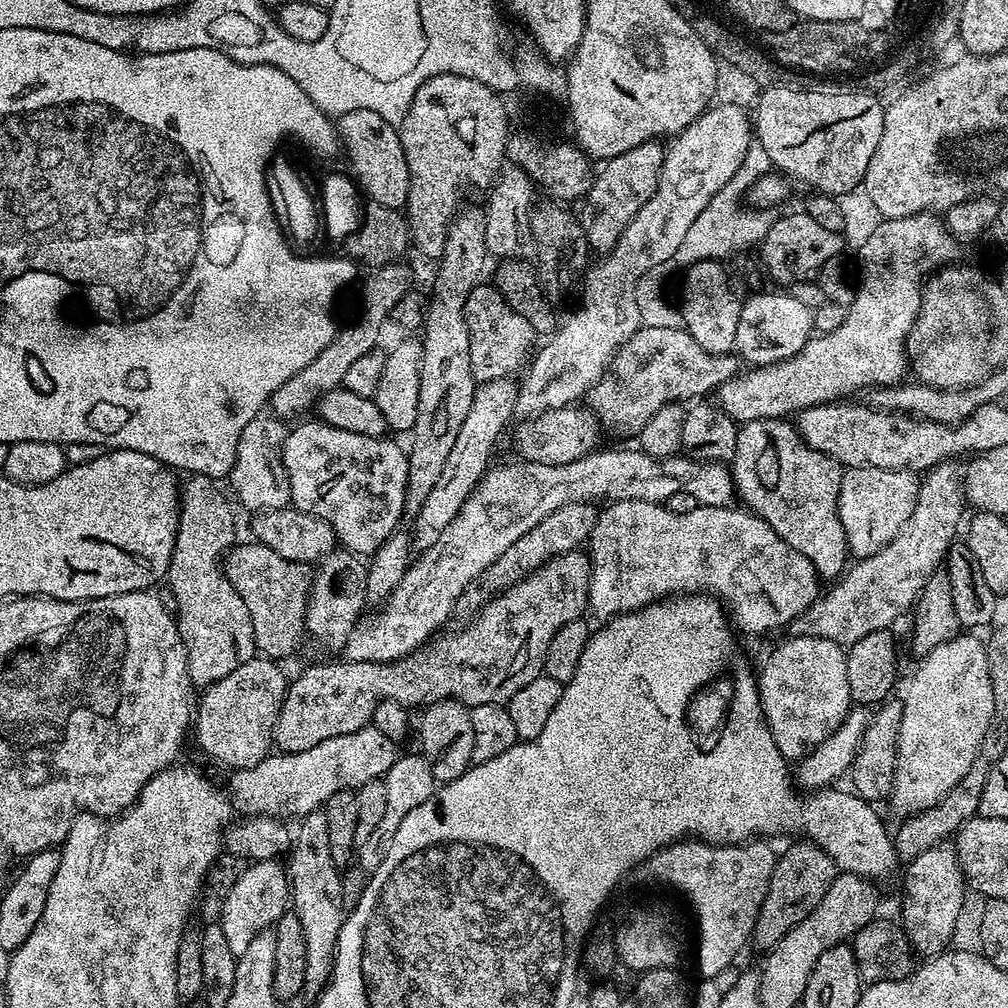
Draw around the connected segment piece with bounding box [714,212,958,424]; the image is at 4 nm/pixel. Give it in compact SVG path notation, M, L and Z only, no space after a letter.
M919 212L893 220L881 219L879 223L860 244L856 297L844 313L842 326L838 326L838 330L813 335L792 357L764 367L749 367L741 371L736 379L726 381L721 388L716 389L714 400L727 416L740 424L749 424L755 420L779 420L819 404L834 404L855 397L852 396L855 392L886 388L905 379L909 367L906 351L908 335L916 321L926 281L937 270L955 261L952 259L956 256L958 241L946 227L945 221L930 212Z

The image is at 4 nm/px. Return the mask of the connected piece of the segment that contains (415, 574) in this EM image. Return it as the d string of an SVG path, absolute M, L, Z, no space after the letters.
M608 448L605 452L594 450L582 458L569 464L546 466L533 460L519 462L520 464L500 464L489 467L484 473L476 488L462 502L462 510L454 514L454 522L446 526L446 531L438 537L434 546L423 549L414 562L409 563L408 572L402 578L400 585L383 601L384 613L377 620L361 618L356 622L356 629L350 634L342 649L348 660L373 660L374 662L388 662L401 660L415 652L420 645L425 644L436 633L439 633L444 623L456 612L456 603L460 595L486 571L491 564L522 534L534 530L546 514L554 514L562 506L573 502L611 502L613 500L641 500L664 504L671 496L681 492L690 494L697 505L706 508L726 508L737 499L736 486L732 483L731 471L723 463L710 460L694 460L690 456L677 454L675 456L647 456L646 453L632 448Z

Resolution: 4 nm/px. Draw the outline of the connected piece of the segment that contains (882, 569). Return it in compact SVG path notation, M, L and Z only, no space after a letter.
M952 462L938 464L920 480L918 498L914 502L914 510L910 514L910 518L906 518L906 526L902 526L900 533L886 547L878 550L878 554L857 559L856 565L853 563L833 583L837 584L829 592L827 589L820 599L810 605L802 615L794 618L790 625L791 635L817 636L826 638L830 642L838 642L842 646L851 646L854 642L866 638L866 634L874 634L874 630L891 629L892 623L903 612L908 614L913 611L916 600L920 597L922 586L926 586L930 574L941 571L948 555L948 548L957 539L956 531L959 528L961 531L962 521L965 519L966 497L962 472L959 467L956 469L954 465L955 463Z

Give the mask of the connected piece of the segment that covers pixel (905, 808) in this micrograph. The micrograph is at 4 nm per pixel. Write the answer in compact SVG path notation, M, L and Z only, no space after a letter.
M961 634L930 650L919 661L908 693L903 693L902 726L890 797L897 817L925 812L966 778L970 762L974 762L982 738L986 738L986 730L996 716L988 649L985 641L976 636L979 635Z

